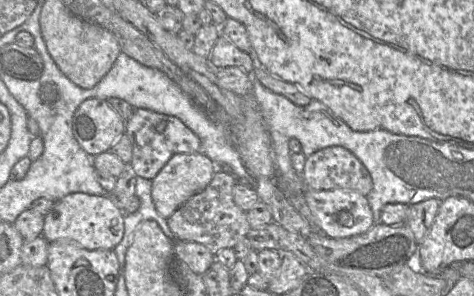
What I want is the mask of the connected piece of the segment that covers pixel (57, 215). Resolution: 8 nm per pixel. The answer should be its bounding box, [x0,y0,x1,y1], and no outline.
[42,193,125,250]

